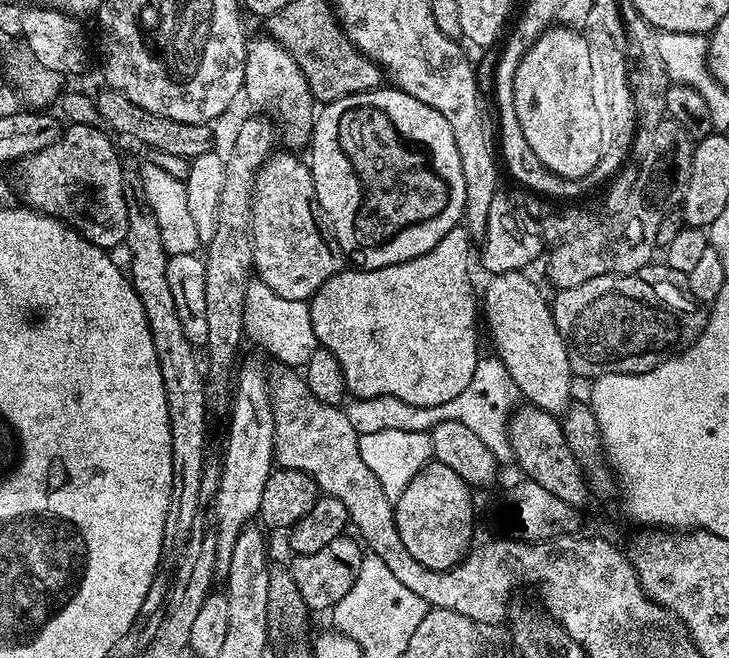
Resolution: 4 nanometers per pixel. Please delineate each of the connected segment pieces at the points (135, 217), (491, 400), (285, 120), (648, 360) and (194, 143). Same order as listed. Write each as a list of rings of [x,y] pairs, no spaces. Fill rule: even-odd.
[[[125,167],[123,172],[123,197],[127,206],[127,238],[125,249],[130,254],[128,276],[132,281],[132,288],[138,294],[142,306],[146,310],[146,318],[150,326],[150,334],[154,338],[154,350],[158,354],[158,366],[162,370],[164,389],[166,390],[166,406],[170,418],[170,451],[172,454],[172,493],[170,494],[170,510],[166,510],[166,526],[164,527],[165,545],[183,545],[190,534],[190,526],[194,526],[194,514],[200,504],[200,487],[202,474],[206,463],[204,451],[208,448],[208,396],[204,392],[206,383],[202,375],[202,364],[196,361],[197,349],[182,334],[182,322],[178,322],[178,310],[174,310],[174,294],[170,291],[170,284],[166,279],[168,254],[162,244],[160,228],[156,216],[152,212],[144,194],[143,182],[137,167]]]
[[[482,356],[475,366],[474,378],[470,380],[465,390],[439,406],[414,406],[413,403],[403,402],[393,396],[364,400],[356,398],[351,402],[350,406],[345,407],[345,412],[357,435],[388,429],[429,433],[434,426],[442,422],[461,421],[486,444],[501,467],[508,465],[511,467],[515,463],[513,446],[509,442],[508,423],[519,405],[520,395],[517,384],[499,357]]]
[[[261,34],[257,40],[249,39],[248,53],[244,59],[244,79],[248,81],[252,97],[266,102],[283,147],[288,150],[307,149],[312,142],[314,101],[306,78],[292,55],[267,34]]]
[[[664,270],[659,276],[652,271],[590,278],[582,286],[559,289],[556,297],[551,297],[552,317],[562,342],[566,342],[566,354],[577,377],[642,374],[656,368],[677,349],[689,348],[700,337],[709,309],[691,295],[683,275]]]
[[[105,87],[103,91],[95,93],[94,96],[103,123],[113,133],[121,132],[122,135],[160,152],[154,156],[154,161],[162,170],[166,170],[168,175],[183,177],[186,172],[186,162],[213,151],[213,129],[209,125],[174,122],[174,118],[162,118],[162,114],[150,114],[150,110],[142,110],[142,106],[130,102],[126,94],[115,92],[110,87]]]

